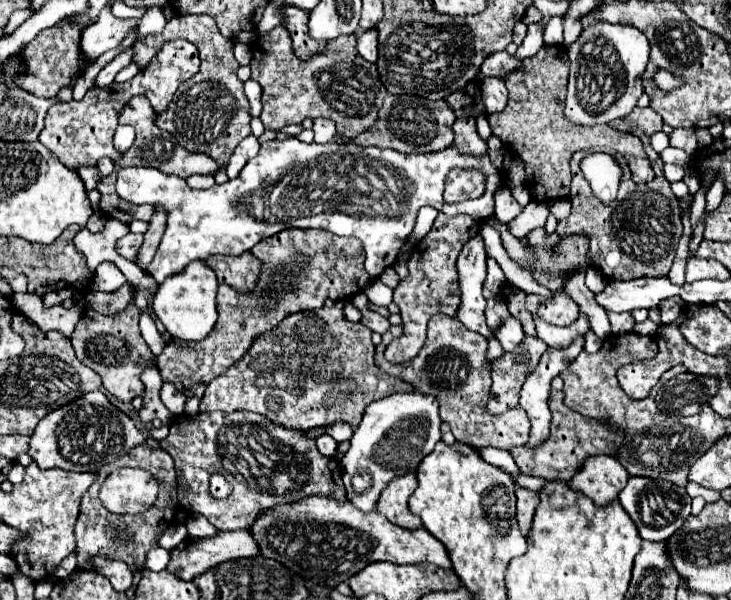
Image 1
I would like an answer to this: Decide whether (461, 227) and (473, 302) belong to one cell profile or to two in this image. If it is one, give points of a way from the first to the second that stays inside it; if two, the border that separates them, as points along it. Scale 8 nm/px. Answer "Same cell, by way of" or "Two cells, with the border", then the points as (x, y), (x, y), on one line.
Two cells, with the border (454, 316), (456, 315), (458, 304), (461, 304), (461, 290), (456, 266), (457, 257), (465, 243), (471, 237), (478, 234)

